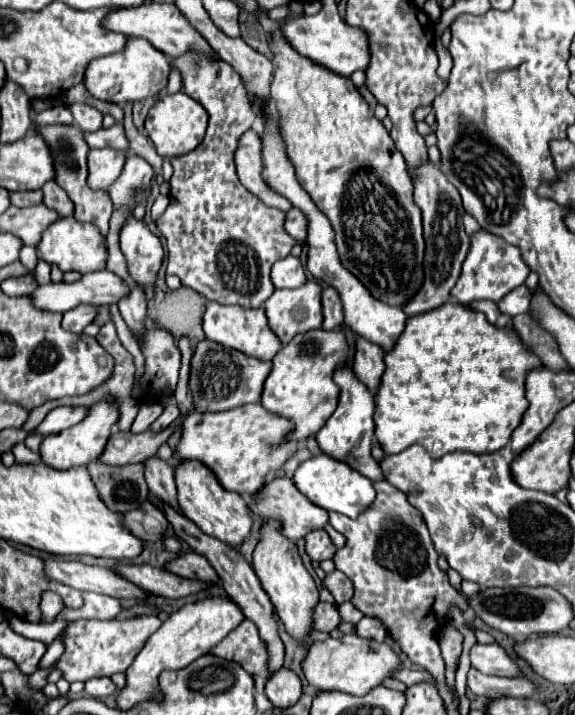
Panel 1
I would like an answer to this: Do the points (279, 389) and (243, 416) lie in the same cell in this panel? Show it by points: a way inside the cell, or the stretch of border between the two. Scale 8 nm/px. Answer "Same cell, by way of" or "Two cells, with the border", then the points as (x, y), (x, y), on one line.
Two cells, with the border (260, 403), (265, 410), (294, 422), (294, 428), (286, 435), (286, 441), (300, 444)

